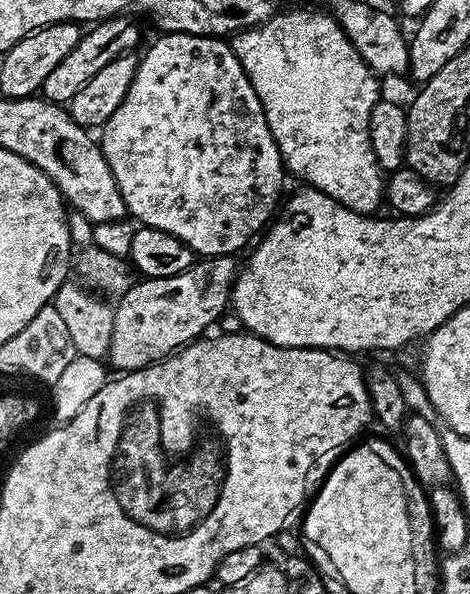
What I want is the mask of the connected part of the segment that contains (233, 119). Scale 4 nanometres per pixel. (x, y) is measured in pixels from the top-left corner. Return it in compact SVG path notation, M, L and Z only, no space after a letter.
M179 31L162 33L157 37L159 39L147 49L146 56L143 54L139 58L136 77L132 81L120 109L116 109L116 113L112 113L112 117L105 127L101 128L100 146L102 152L116 177L116 185L124 197L127 212L141 226L160 229L164 233L172 233L172 237L184 241L184 245L188 245L198 257L234 255L250 238L253 240L271 222L272 216L283 198L284 160L282 154L268 129L268 121L264 109L260 105L260 97L256 97L256 89L252 89L252 81L244 73L233 46L225 38L213 35L189 35Z

